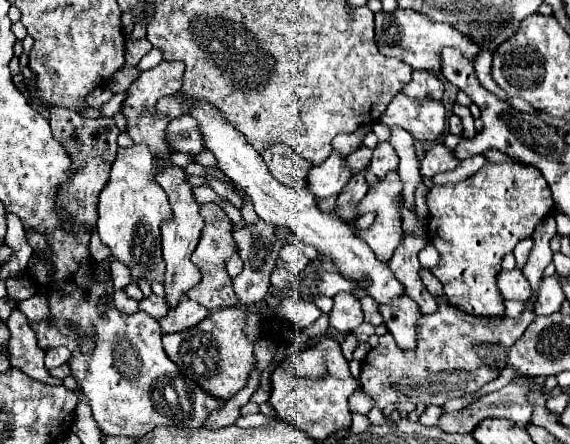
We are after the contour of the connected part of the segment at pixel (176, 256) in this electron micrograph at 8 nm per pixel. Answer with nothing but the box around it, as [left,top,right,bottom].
[157,165,203,307]

